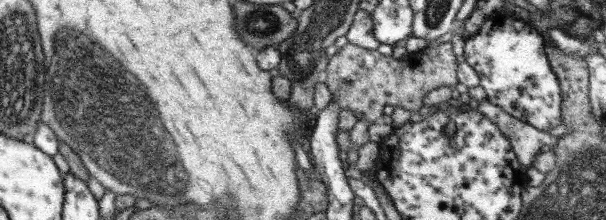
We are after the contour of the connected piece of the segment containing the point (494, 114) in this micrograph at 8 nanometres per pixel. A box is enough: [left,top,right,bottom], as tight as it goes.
[476,100,556,169]

